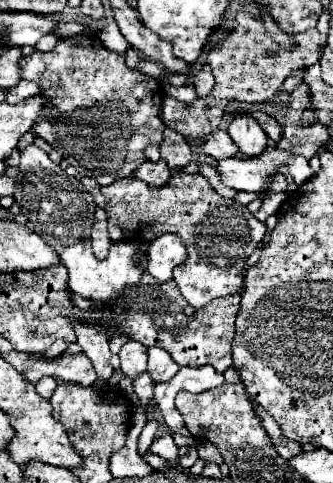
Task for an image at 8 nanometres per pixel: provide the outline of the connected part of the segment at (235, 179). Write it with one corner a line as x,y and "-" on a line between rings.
268,147
266,153
254,159
224,159
218,161
216,169
222,175
224,185
246,191
246,193
262,193
270,175
276,173
280,167
288,167
290,175
296,185
302,185
312,177
310,165
302,155
294,155
290,151

